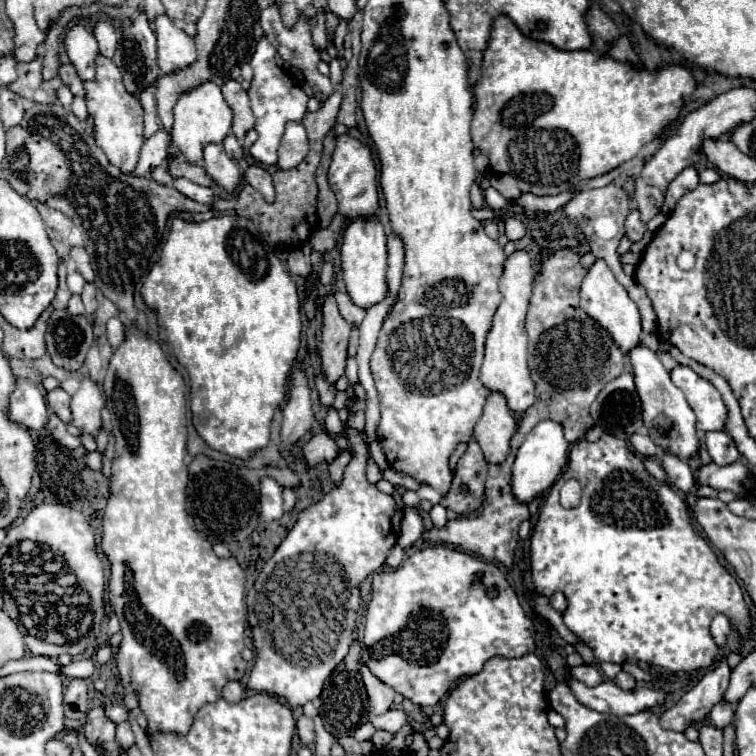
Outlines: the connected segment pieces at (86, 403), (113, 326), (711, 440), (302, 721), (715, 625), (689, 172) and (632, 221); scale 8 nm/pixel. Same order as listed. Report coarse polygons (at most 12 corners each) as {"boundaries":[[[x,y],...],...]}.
{"boundaries":[[[91,378],[71,400],[73,426],[89,436],[101,430],[103,394]],[[119,318],[107,322],[107,340],[117,348],[125,338],[125,324]],[[725,430],[707,432],[705,446],[719,466],[739,460]],[[299,716],[297,734],[303,744],[315,740],[313,720]],[[723,614],[713,618],[711,636],[717,646],[727,646],[729,620]],[[685,168],[669,184],[661,212],[673,212],[685,192],[699,184],[699,172]],[[631,210],[625,220],[627,238],[639,242],[647,232],[639,210]]]}

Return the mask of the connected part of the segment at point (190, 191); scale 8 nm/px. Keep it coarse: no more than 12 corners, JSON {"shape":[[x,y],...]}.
{"shape":[[185,178],[173,180],[181,194],[201,204],[215,200],[211,188]]}

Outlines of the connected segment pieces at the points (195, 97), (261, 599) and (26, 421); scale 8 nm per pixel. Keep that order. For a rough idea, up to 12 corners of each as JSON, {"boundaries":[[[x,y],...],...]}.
{"boundaries":[[[205,82],[175,106],[173,144],[187,162],[223,142],[233,112]],[[365,478],[299,514],[247,596],[247,688],[315,700],[403,518]],[[17,380],[9,416],[27,428],[49,418],[41,386]]]}

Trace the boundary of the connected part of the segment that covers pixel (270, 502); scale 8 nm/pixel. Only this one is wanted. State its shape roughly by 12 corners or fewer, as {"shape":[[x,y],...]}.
{"shape":[[261,480],[261,516],[271,522],[283,516],[283,488]]}

